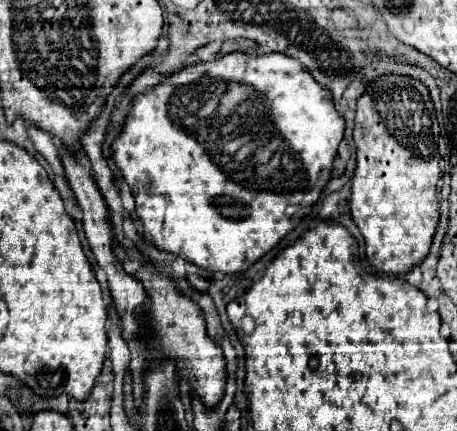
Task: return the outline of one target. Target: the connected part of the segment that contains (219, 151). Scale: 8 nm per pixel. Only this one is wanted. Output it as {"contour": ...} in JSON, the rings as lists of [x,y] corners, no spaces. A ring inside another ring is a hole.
{"contour":[[[231,52],[225,56],[217,56],[209,62],[197,62],[197,64],[185,66],[183,70],[169,74],[161,84],[145,90],[143,94],[137,94],[133,98],[133,104],[125,118],[121,134],[111,144],[111,150],[113,150],[113,160],[117,168],[121,170],[125,182],[133,192],[135,206],[137,206],[135,212],[141,218],[145,234],[153,240],[153,244],[163,252],[171,252],[183,260],[197,264],[199,268],[205,268],[211,272],[235,274],[245,270],[245,260],[253,264],[263,254],[267,254],[289,230],[293,230],[293,224],[297,218],[303,218],[305,214],[309,214],[311,206],[317,202],[325,182],[331,176],[331,164],[337,154],[337,146],[343,140],[343,132],[345,132],[343,116],[333,108],[333,100],[329,92],[321,88],[313,80],[313,76],[309,76],[309,72],[301,66],[301,62],[281,52],[271,52],[261,56]],[[187,98],[191,100],[189,104],[185,104]]]}

